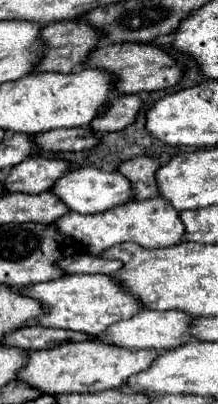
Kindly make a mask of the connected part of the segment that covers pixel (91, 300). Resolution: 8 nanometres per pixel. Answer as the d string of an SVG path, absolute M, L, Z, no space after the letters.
M63 275L55 281L17 289L17 293L21 293L23 297L37 299L43 305L43 315L37 319L41 327L69 329L89 335L99 335L109 325L133 317L135 313L141 311L139 301L135 301L133 295L127 295L117 285L117 281L113 281L111 275Z

